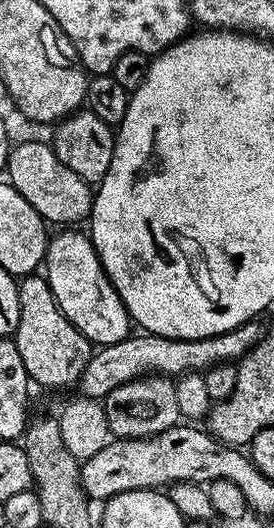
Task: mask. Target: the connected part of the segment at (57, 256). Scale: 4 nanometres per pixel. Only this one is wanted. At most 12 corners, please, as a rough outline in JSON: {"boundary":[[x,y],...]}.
{"boundary":[[87,232],[48,243],[58,307],[93,346],[130,318]]}

